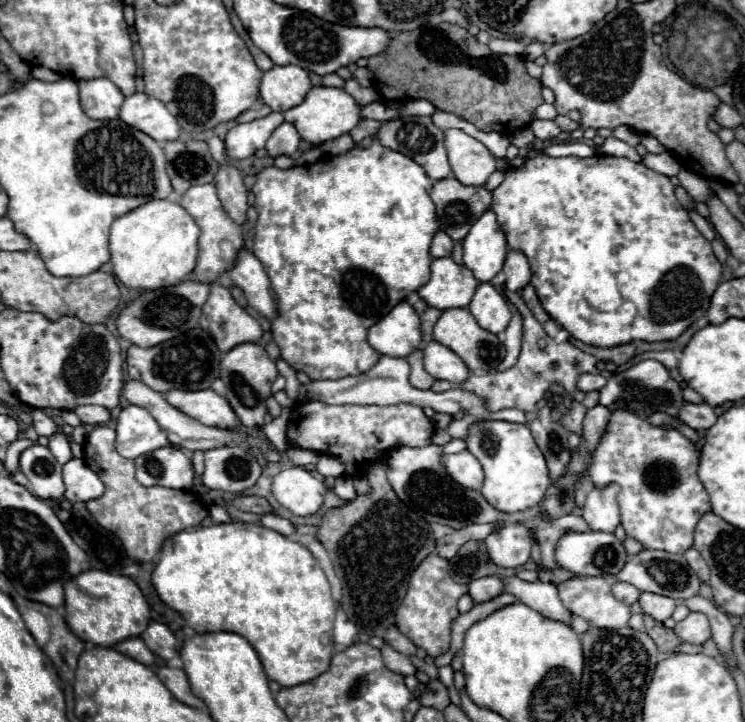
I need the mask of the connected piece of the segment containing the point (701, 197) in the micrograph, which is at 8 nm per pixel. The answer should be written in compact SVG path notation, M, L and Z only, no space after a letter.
M682 170L680 174L678 174L678 178L680 178L680 186L692 196L692 199L697 202L706 202L708 200L708 196L710 196L710 186L708 186L708 180L702 176L698 176L696 172L692 172L692 170Z

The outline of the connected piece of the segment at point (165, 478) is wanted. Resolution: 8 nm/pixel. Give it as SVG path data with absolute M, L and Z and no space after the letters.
M174 446L158 448L136 460L136 480L142 486L164 486L190 490L194 486L192 460Z

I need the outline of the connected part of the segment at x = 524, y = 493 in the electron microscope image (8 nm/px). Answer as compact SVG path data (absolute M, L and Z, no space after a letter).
M478 420L470 426L466 436L466 450L472 452L484 468L484 486L482 494L500 512L520 512L536 506L548 486L548 468L546 460L532 440L532 432L526 424L514 424L506 420Z

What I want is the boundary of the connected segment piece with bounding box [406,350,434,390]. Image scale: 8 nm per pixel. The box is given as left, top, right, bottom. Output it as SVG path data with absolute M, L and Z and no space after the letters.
M416 350L406 360L410 364L410 384L416 386L416 388L422 388L422 390L428 390L432 386L434 378L422 366L422 352Z

